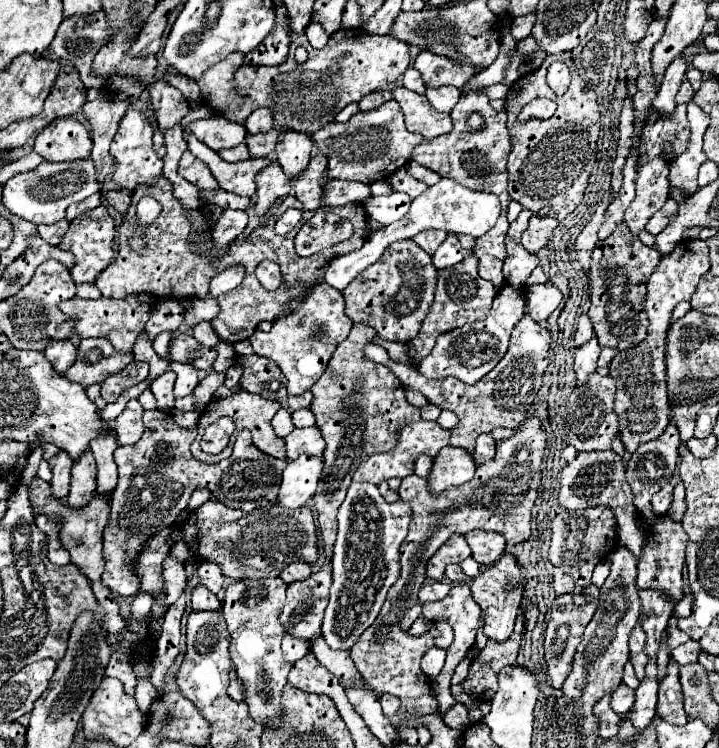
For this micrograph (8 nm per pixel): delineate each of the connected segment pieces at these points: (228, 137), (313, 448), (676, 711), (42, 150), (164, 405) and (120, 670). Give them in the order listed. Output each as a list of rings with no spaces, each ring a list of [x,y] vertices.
[[[214,114],[206,120],[196,120],[184,128],[186,134],[194,134],[200,142],[210,146],[212,150],[224,150],[224,148],[234,148],[244,142],[246,138],[246,128],[238,122],[226,120],[220,114]]]
[[[317,426],[295,428],[284,440],[290,460],[300,454],[323,457],[325,441]]]
[[[670,658],[668,670],[664,674],[664,680],[660,682],[658,692],[658,710],[662,720],[668,720],[670,724],[684,726],[688,722],[688,716],[682,708],[682,690],[678,682],[678,664]]]
[[[58,118],[38,136],[34,150],[48,162],[72,162],[90,158],[90,132],[72,118]]]
[[[168,370],[166,374],[158,376],[158,378],[152,382],[150,390],[152,390],[152,394],[154,394],[156,400],[158,400],[158,410],[164,410],[164,412],[166,412],[166,410],[172,410],[172,408],[174,408],[174,394],[172,394],[174,380],[176,380],[176,374],[174,374],[172,370]]]
[[[112,652],[110,664],[106,668],[106,676],[118,678],[124,684],[124,692],[128,692],[128,696],[134,696],[136,690],[136,676],[128,664],[128,656],[124,656],[124,652]]]

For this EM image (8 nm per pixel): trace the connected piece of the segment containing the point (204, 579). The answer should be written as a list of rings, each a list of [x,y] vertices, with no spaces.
[[[202,562],[198,566],[198,578],[200,578],[200,584],[204,584],[210,592],[218,594],[222,590],[222,584],[224,584],[224,576],[220,572],[220,566],[218,564],[212,564],[212,562]]]

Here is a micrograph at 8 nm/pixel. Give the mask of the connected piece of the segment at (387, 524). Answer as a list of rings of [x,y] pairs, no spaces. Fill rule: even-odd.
[[[352,482],[338,510],[338,538],[332,554],[330,602],[322,620],[322,636],[332,650],[350,650],[366,624],[376,620],[388,588],[400,576],[400,544],[408,534],[412,506],[404,500],[388,504],[376,484]]]

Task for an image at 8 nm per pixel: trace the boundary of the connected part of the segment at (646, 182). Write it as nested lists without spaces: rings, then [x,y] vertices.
[[[654,158],[638,168],[636,198],[632,200],[624,216],[624,222],[634,236],[638,236],[644,230],[646,222],[654,216],[654,212],[666,204],[670,192],[668,172],[670,168],[666,160],[660,158]]]

